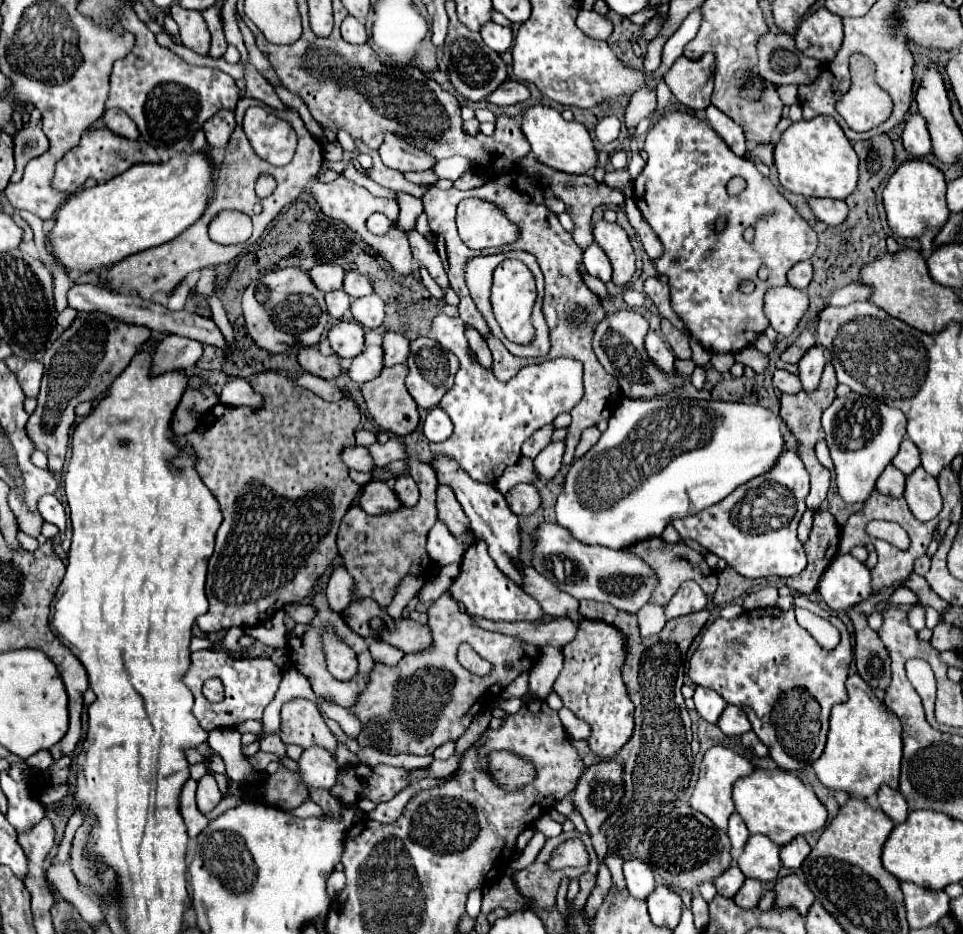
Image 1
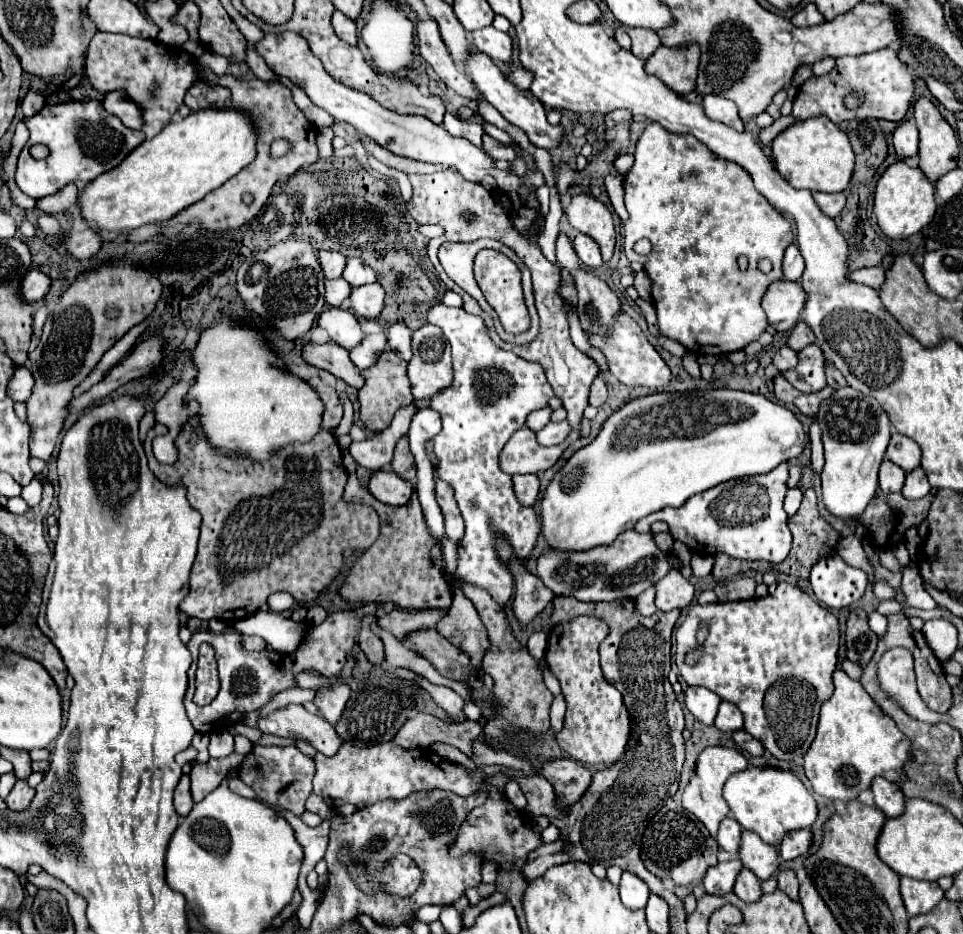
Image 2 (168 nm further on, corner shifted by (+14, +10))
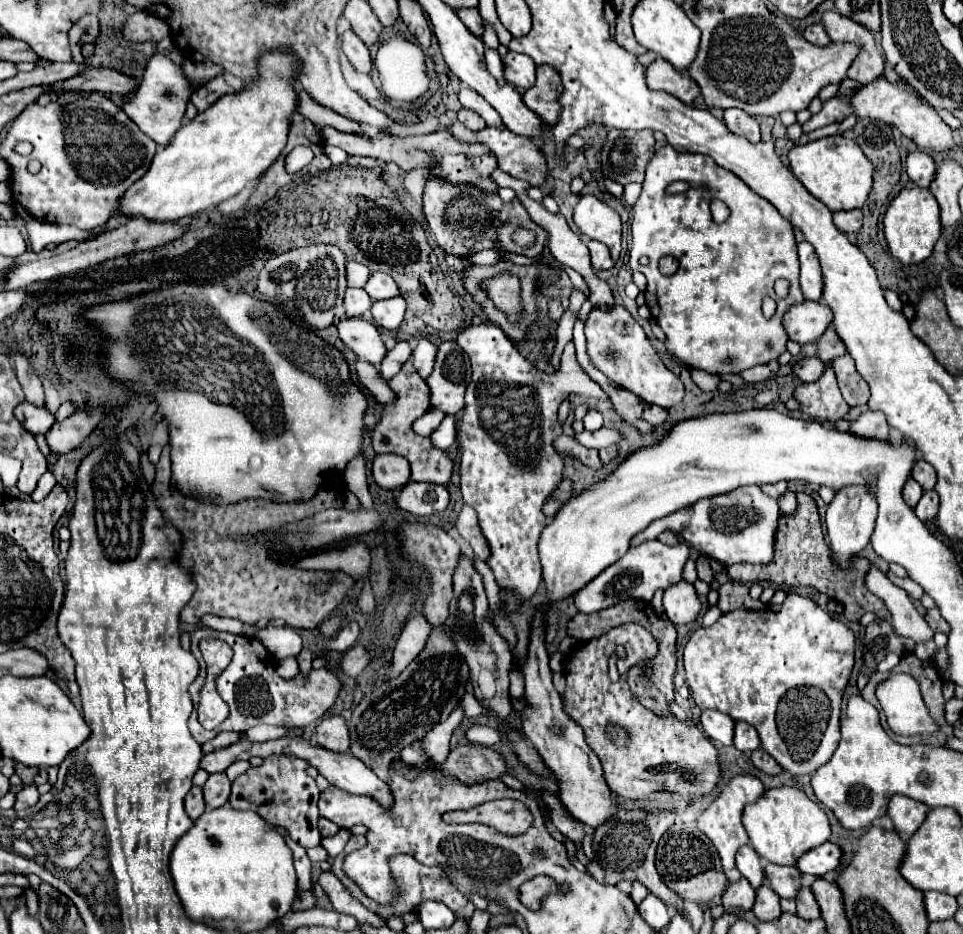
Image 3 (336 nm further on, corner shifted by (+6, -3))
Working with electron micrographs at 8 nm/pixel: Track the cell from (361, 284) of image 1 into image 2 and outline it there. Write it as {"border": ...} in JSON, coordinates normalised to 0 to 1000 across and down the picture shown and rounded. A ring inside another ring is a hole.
{"border":[[[360,276],[360,285],[356,291],[356,298],[369,308],[369,306],[377,306],[377,304],[385,304],[389,302],[389,291],[379,285],[373,276]]]}

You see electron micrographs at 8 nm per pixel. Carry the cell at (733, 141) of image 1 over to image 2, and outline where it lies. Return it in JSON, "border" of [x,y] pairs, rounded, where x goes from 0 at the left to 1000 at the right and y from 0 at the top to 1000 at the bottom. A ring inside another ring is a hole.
{"border":[[[734,101],[730,103],[730,116],[738,128],[749,128],[749,133],[757,133],[765,141],[772,139],[772,131],[765,124],[765,113],[759,107],[753,107],[745,101]]]}

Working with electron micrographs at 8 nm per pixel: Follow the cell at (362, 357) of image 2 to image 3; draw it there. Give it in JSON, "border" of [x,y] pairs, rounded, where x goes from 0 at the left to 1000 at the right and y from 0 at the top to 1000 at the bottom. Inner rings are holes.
{"border":[[[414,365],[414,367],[400,380],[400,384],[398,384],[396,393],[394,393],[398,406],[410,404],[410,401],[416,397],[418,389],[427,382],[427,378],[429,378],[429,376],[427,376],[427,369],[425,369],[423,365]]]}

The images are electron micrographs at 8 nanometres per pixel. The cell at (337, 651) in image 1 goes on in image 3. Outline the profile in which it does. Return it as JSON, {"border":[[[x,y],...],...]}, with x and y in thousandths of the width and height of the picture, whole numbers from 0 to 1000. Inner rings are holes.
{"border":[[[207,671],[207,673],[198,676],[196,680],[198,680],[198,699],[205,699],[207,686],[211,682],[223,682],[223,684],[236,686],[244,697],[242,708],[238,710],[238,714],[223,729],[225,742],[238,755],[240,766],[225,781],[215,783],[215,781],[207,781],[205,761],[200,759],[200,763],[196,768],[196,783],[198,783],[198,787],[202,789],[205,796],[213,796],[229,783],[254,785],[256,781],[261,781],[269,774],[288,776],[288,778],[296,778],[296,781],[317,781],[319,776],[323,776],[331,768],[335,768],[335,763],[346,755],[346,751],[348,751],[348,746],[354,738],[354,731],[348,725],[348,721],[340,718],[340,716],[329,716],[329,718],[325,716],[321,721],[321,727],[317,727],[315,723],[308,723],[302,729],[292,727],[288,723],[283,710],[279,708],[279,697],[265,682],[250,682],[250,680],[229,678],[229,676],[217,673],[217,671]]]}

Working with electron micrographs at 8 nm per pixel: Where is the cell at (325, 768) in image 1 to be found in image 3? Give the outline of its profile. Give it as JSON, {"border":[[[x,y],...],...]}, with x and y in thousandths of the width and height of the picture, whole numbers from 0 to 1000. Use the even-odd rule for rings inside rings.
{"border":[[[283,808],[275,810],[269,821],[259,821],[246,836],[242,836],[238,862],[248,868],[265,868],[279,883],[294,888],[313,907],[329,907],[333,903],[333,892],[329,888],[331,879],[331,845],[325,832],[319,830],[321,817],[304,808]]]}

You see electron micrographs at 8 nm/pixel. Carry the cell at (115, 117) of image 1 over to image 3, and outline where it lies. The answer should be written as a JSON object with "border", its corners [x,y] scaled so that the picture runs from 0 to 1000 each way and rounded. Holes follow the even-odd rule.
{"border":[[[159,59],[148,76],[148,87],[146,87],[144,97],[140,100],[138,108],[134,108],[128,117],[144,134],[146,140],[151,140],[163,155],[171,157],[182,145],[182,140],[190,134],[196,97],[198,95],[188,78],[188,72],[182,70],[175,61]]]}

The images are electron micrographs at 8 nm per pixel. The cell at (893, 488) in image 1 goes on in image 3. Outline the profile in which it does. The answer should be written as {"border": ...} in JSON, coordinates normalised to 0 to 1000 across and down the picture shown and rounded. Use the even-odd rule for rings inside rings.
{"border":[[[944,513],[944,515],[940,517],[940,521],[938,521],[938,534],[942,536],[942,541],[944,541],[944,543],[950,543],[950,541],[954,539],[956,530],[958,530],[956,519],[954,519],[950,513]]]}

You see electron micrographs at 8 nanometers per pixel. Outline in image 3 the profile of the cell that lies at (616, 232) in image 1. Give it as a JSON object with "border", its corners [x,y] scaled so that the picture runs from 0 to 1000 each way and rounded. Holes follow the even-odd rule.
{"border":[[[603,209],[595,237],[607,254],[628,260],[637,279],[641,279],[645,271],[645,232],[637,222],[618,209]]]}

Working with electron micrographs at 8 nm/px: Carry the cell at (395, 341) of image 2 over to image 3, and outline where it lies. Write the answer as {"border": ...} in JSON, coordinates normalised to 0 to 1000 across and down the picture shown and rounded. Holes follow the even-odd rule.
{"border":[[[435,363],[433,372],[429,374],[429,391],[439,406],[443,406],[445,399],[450,399],[452,382],[454,382],[454,372],[443,363]]]}

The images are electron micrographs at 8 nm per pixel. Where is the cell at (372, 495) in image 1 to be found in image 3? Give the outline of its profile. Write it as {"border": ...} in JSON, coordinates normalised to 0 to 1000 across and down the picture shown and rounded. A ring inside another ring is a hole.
{"border":[[[425,515],[416,524],[412,532],[412,541],[429,551],[460,549],[466,541],[466,526],[462,519]]]}

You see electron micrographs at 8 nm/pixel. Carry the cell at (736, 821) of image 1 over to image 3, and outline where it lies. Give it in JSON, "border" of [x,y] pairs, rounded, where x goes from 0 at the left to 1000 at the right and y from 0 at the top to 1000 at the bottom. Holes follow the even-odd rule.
{"border":[[[772,905],[765,913],[765,930],[769,933],[769,937],[780,945],[782,952],[790,950],[794,945],[794,930],[792,930],[792,922],[790,918],[784,913],[782,907]]]}

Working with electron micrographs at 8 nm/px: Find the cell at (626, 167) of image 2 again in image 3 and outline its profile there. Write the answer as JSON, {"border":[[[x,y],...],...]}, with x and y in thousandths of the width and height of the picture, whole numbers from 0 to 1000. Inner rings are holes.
{"border":[[[653,196],[648,199],[648,207],[646,214],[648,214],[652,219],[657,222],[661,216],[667,203],[667,197],[665,196]]]}

